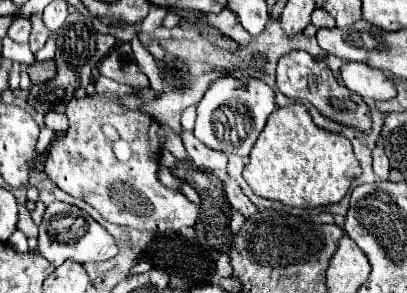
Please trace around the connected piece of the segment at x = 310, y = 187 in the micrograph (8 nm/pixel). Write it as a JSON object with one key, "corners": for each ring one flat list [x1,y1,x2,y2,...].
{"corners":[[296,102,286,108,276,108,268,116,244,166,244,180,262,198,278,200,286,206,318,208,338,204,360,172,360,162,354,156,350,140,318,128,306,106]]}

